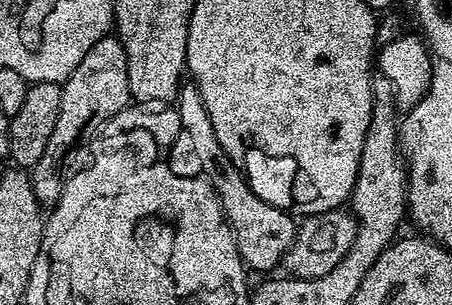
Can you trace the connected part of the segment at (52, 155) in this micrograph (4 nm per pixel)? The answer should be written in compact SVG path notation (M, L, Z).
M108 36L97 40L97 44L93 44L89 52L85 52L81 64L73 68L71 75L61 85L61 112L57 112L57 125L53 128L53 136L49 136L49 144L45 144L45 156L41 156L41 160L37 160L37 164L29 170L33 192L41 204L54 204L59 201L65 181L63 161L66 160L67 153L90 130L91 133L98 131L109 119L132 105L127 57L118 37Z

